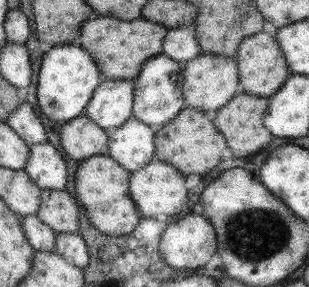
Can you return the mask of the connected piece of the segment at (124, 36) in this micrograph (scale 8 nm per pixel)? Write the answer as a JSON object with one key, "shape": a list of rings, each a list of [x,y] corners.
{"shape":[[[114,17],[94,18],[84,22],[80,32],[80,46],[95,62],[94,65],[98,67],[103,80],[132,80],[137,76],[145,60],[162,55],[162,38],[168,32],[164,26],[158,26],[146,20],[122,21]]]}

